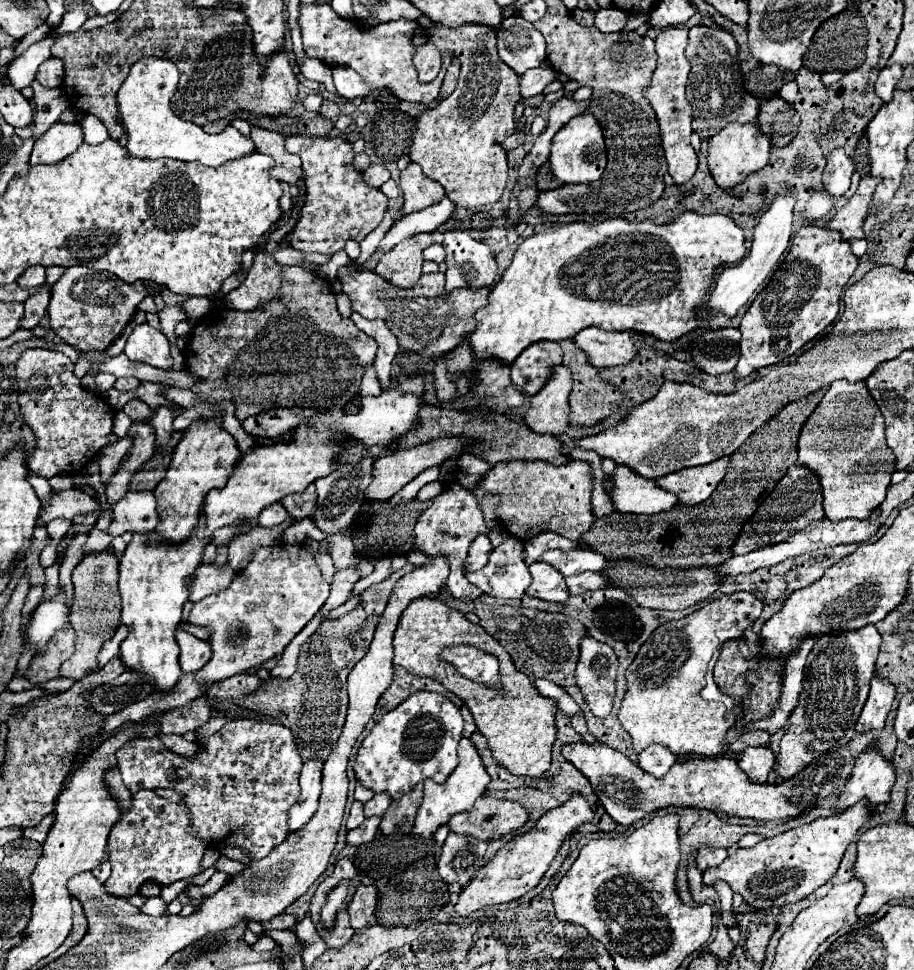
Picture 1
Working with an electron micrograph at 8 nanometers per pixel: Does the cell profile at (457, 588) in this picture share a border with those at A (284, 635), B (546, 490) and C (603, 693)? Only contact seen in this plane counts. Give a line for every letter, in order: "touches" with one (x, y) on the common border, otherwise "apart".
A: apart
B: touches (475, 495)
C: apart

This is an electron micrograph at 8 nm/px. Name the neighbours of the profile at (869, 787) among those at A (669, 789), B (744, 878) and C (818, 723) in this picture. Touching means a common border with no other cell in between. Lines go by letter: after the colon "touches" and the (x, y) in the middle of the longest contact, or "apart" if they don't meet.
A: touches (853, 767)
B: touches (855, 803)
C: apart

